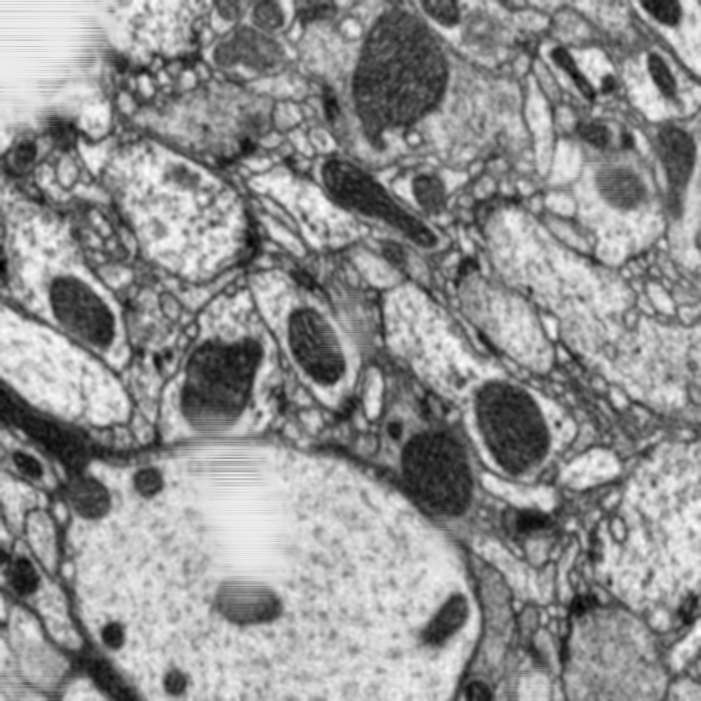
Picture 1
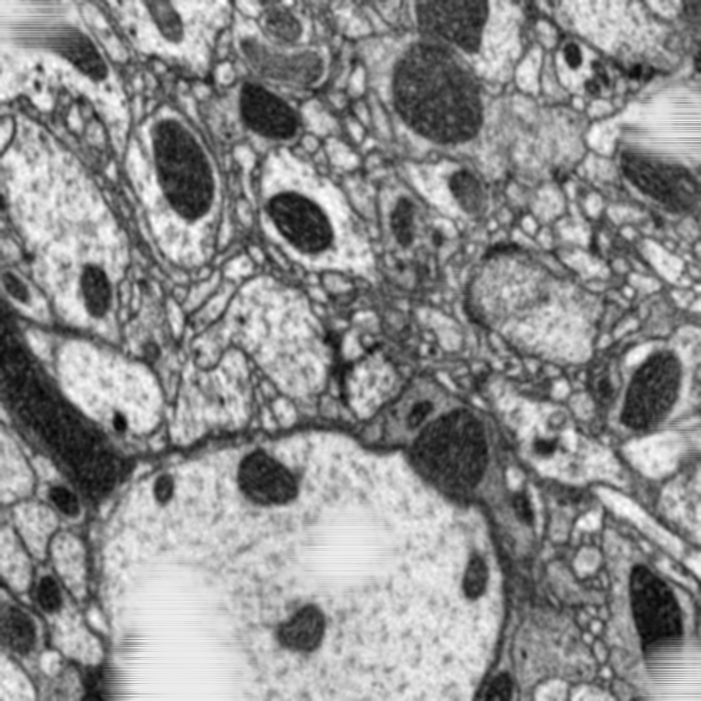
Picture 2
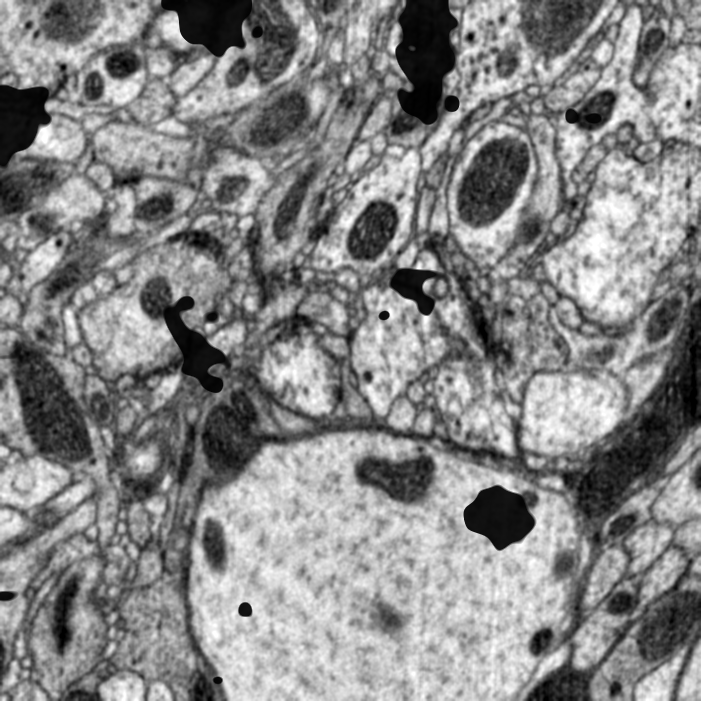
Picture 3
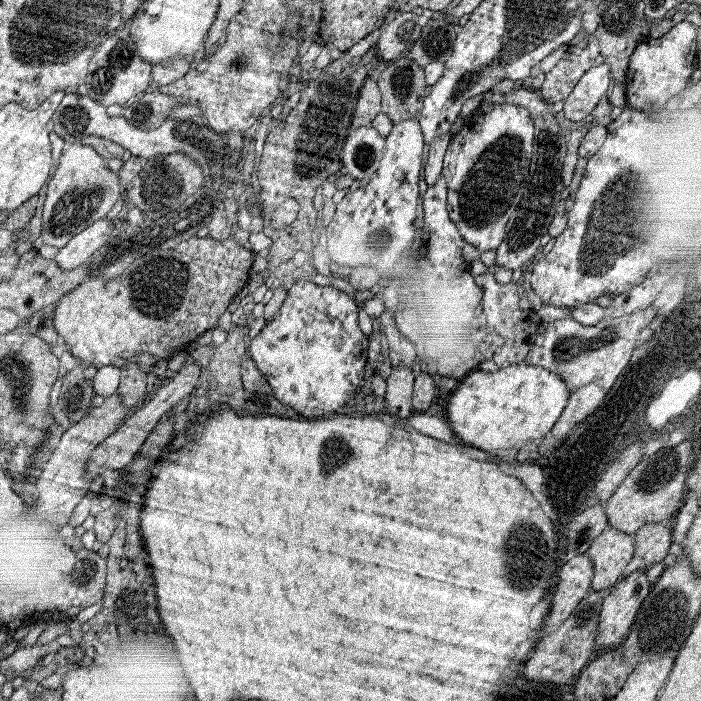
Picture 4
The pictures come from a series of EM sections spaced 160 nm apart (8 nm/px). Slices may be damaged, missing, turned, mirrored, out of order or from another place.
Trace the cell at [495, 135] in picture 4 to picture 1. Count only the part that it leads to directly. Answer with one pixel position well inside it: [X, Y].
[193, 221]

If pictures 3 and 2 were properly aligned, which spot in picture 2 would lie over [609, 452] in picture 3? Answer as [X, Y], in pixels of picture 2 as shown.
[100, 435]

